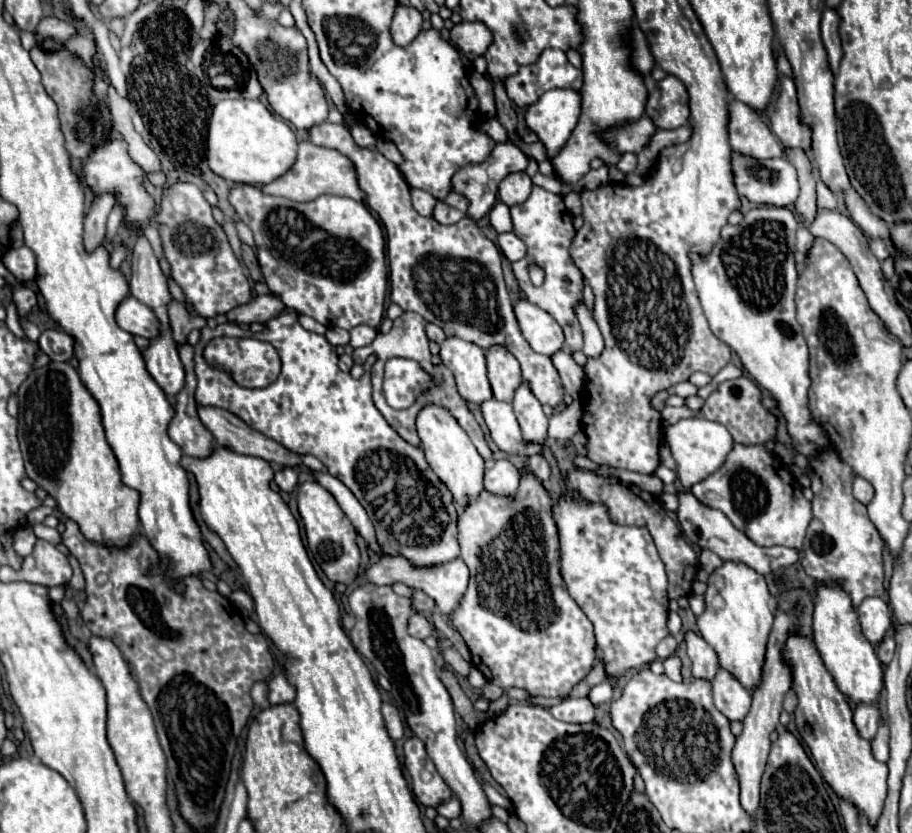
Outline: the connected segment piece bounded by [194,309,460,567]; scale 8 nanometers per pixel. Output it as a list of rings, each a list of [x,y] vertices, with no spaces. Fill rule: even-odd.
[[[292,309],[270,319],[262,333],[250,333],[250,337],[268,341],[276,347],[282,359],[278,379],[264,389],[244,389],[230,377],[230,373],[210,369],[204,359],[204,347],[212,339],[212,329],[204,327],[194,359],[198,377],[196,403],[228,409],[286,449],[298,455],[310,453],[318,457],[328,471],[338,477],[354,497],[358,497],[374,523],[384,553],[406,557],[412,565],[422,567],[444,565],[446,561],[458,559],[458,515],[452,493],[440,483],[434,471],[430,479],[424,451],[404,441],[386,423],[380,411],[376,411],[370,397],[370,367],[374,357],[366,363],[366,375],[358,381],[352,379],[350,373],[338,369],[336,351],[326,337],[306,331]],[[402,495],[408,497],[408,507],[400,503]]]

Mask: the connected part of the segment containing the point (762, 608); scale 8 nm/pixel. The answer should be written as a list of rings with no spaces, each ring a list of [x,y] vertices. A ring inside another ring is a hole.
[[[724,561],[710,579],[706,589],[706,609],[698,617],[698,629],[706,643],[718,653],[720,665],[730,671],[742,685],[754,689],[760,683],[766,641],[774,623],[770,613],[770,591],[764,575],[740,561]]]

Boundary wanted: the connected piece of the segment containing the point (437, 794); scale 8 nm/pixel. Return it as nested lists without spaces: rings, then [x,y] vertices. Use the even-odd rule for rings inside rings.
[[[412,737],[404,743],[404,765],[412,775],[412,791],[422,805],[438,807],[438,803],[452,795],[418,737]]]

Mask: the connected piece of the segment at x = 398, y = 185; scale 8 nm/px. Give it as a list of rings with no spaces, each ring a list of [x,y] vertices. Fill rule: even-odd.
[[[320,123],[308,133],[314,145],[336,149],[354,163],[358,185],[366,195],[366,205],[378,213],[386,229],[392,301],[404,311],[420,313],[426,321],[442,327],[446,337],[460,337],[480,345],[482,349],[504,345],[520,361],[522,377],[530,383],[536,399],[542,405],[558,407],[564,401],[560,375],[550,357],[534,353],[522,337],[504,285],[500,253],[496,245],[480,233],[478,225],[466,217],[454,225],[440,225],[434,219],[418,215],[410,203],[410,185],[402,177],[400,169],[378,153],[378,149],[358,147],[346,125]]]

